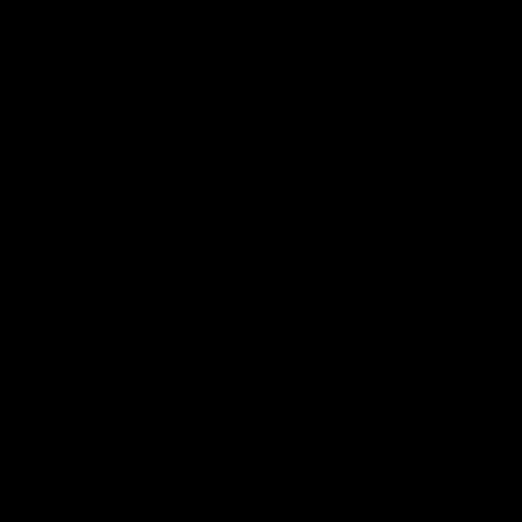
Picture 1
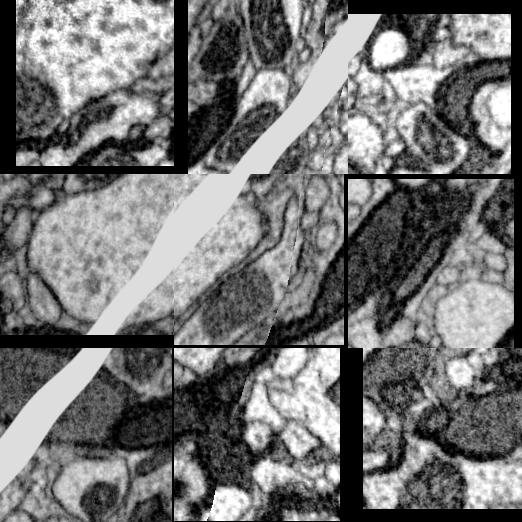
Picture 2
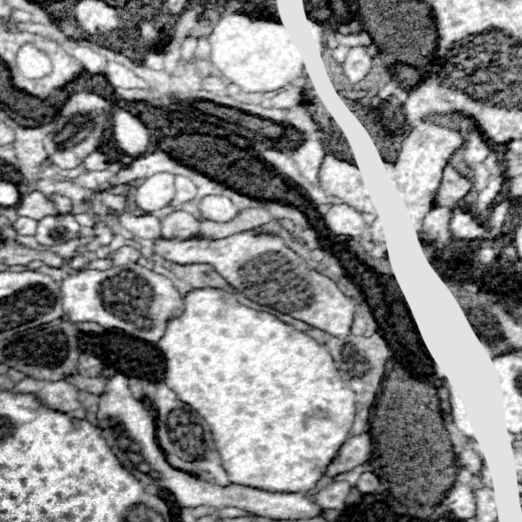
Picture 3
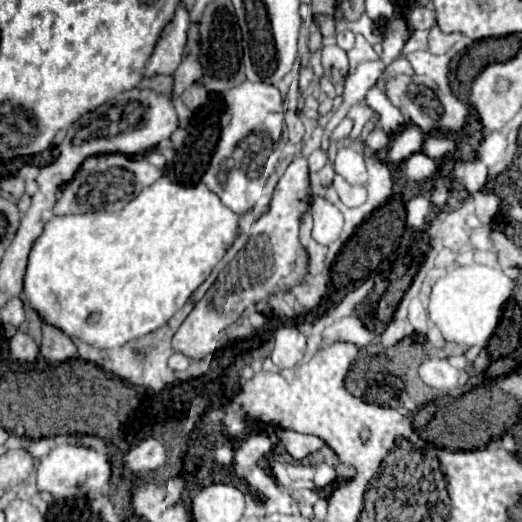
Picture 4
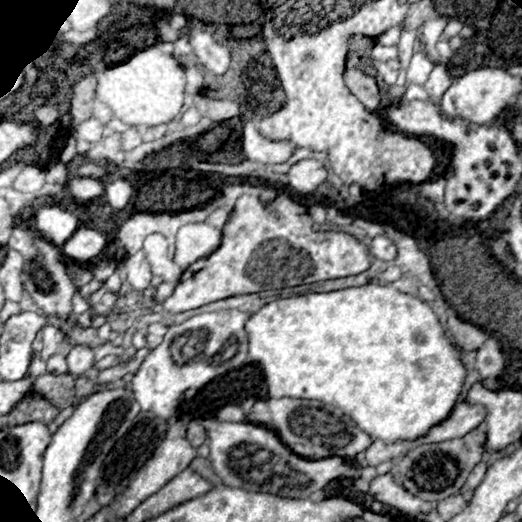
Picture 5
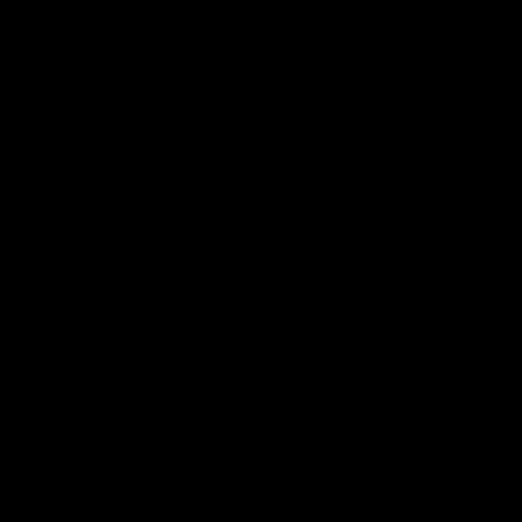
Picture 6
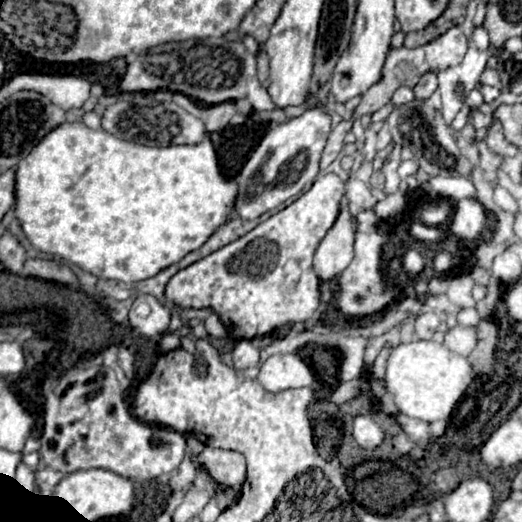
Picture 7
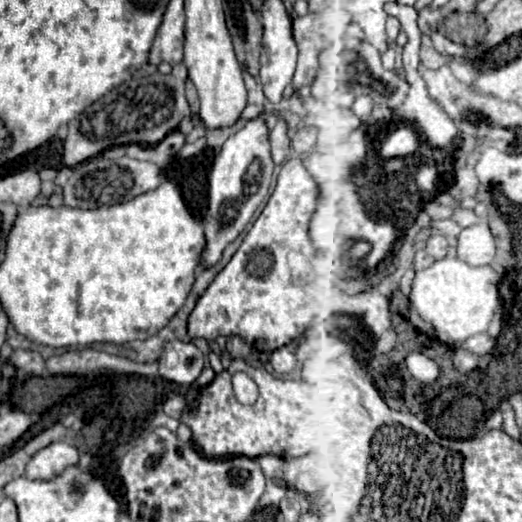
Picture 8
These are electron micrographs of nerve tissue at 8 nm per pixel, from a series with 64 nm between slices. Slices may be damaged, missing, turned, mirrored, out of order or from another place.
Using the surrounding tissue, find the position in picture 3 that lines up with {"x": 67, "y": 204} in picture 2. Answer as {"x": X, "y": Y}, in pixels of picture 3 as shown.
{"x": 230, "y": 458}

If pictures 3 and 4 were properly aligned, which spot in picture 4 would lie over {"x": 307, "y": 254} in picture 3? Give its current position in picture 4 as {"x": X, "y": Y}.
{"x": 262, "y": 306}

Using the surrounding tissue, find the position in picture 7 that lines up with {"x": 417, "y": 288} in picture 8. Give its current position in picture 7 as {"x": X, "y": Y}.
{"x": 391, "y": 354}

